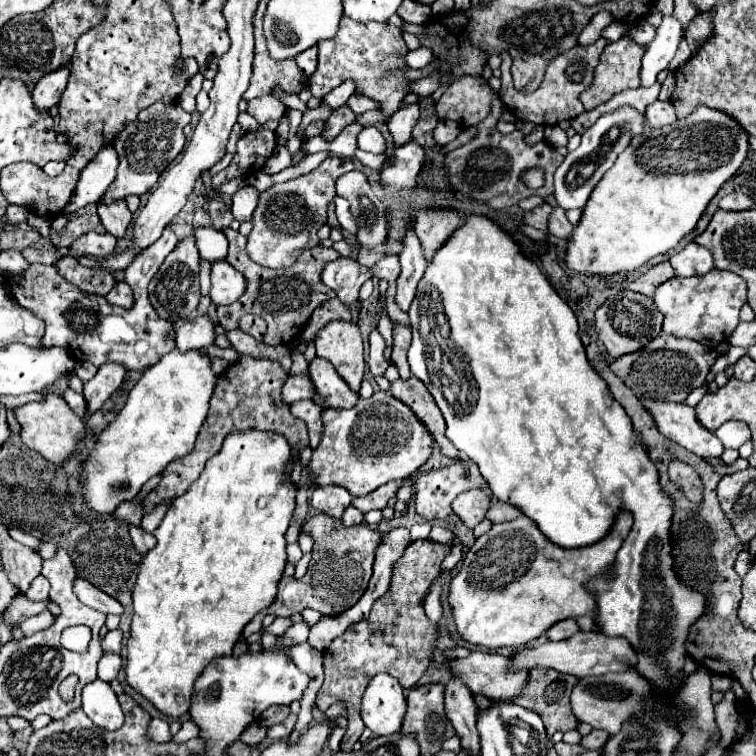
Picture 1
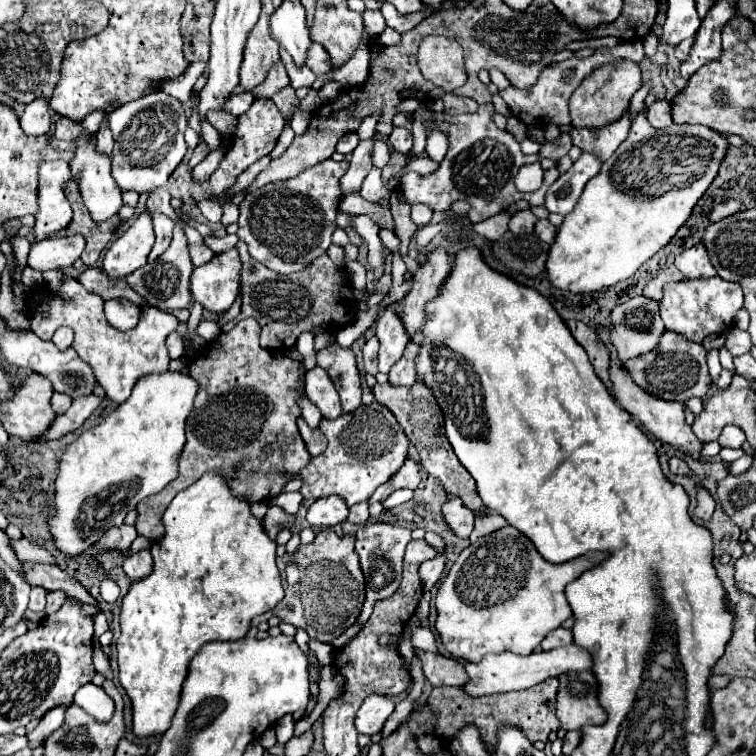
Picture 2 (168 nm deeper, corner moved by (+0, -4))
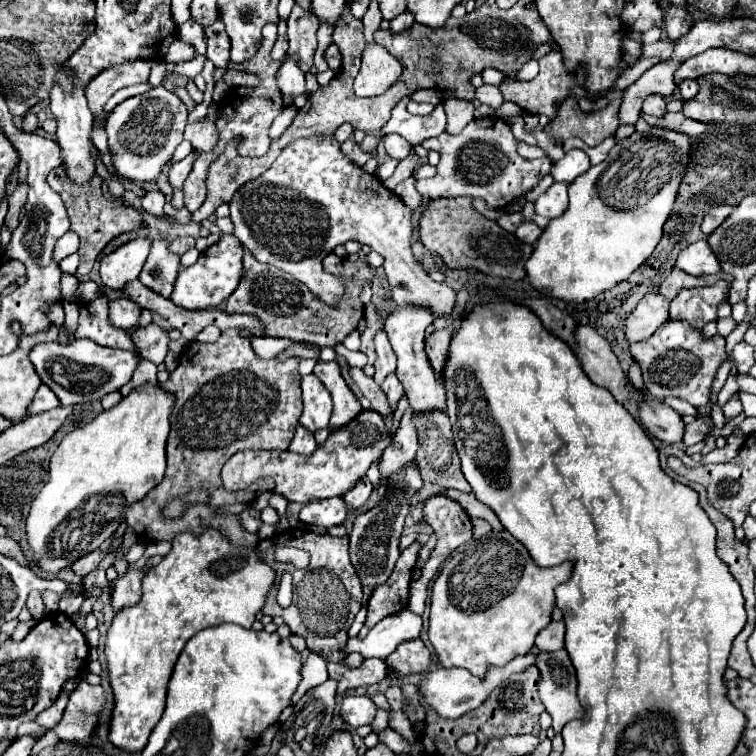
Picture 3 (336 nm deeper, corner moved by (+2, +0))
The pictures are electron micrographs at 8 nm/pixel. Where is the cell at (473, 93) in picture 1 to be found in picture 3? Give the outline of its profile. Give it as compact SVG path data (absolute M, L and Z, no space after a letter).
M448 97L448 99L442 101L442 105L444 105L446 115L448 115L448 127L446 127L446 131L460 133L470 123L470 119L474 117L474 105L470 101Z

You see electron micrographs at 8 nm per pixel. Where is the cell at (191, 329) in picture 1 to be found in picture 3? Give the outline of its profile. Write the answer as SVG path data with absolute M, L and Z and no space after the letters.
M160 325L144 327L144 331L136 331L136 349L140 355L144 355L148 361L160 365L168 353L168 331Z

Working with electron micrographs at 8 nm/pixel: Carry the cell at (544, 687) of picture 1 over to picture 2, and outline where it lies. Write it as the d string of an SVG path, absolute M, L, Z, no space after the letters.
M546 679L530 689L510 691L510 693L502 693L502 695L488 695L488 697L478 697L478 699L468 697L458 687L434 687L432 693L428 695L426 703L434 711L434 715L438 715L436 735L442 741L444 749L452 743L452 739L456 737L456 733L462 727L474 723L474 727L478 727L478 731L480 731L480 737L486 745L486 751L490 755L494 755L500 725L514 725L514 727L522 729L522 733L526 733L526 737L530 741L546 739L550 731L556 731L560 727L558 719L554 715L556 691L558 691L558 679Z

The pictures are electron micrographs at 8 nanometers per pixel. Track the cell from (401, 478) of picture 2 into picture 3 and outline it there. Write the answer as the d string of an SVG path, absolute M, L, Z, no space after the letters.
M408 409L402 415L400 427L392 443L384 449L384 457L380 461L380 477L386 481L400 469L408 467L416 459L416 451L418 451L418 437L416 429L412 427L412 411Z

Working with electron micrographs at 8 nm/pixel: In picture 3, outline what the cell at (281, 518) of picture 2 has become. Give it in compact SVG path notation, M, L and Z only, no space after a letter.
M248 509L248 511L240 513L240 519L242 519L242 525L244 525L250 533L258 533L258 529L260 529L260 525L262 525L260 511L256 511L256 509Z

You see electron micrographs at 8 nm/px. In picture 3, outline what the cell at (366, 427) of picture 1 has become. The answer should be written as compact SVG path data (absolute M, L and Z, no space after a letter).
M364 409L348 425L330 429L328 439L318 445L312 455L288 455L288 451L240 451L228 459L222 469L222 481L228 491L238 491L250 487L260 477L272 477L276 481L276 493L284 495L288 501L308 503L314 499L342 497L354 485L366 477L372 463L380 461L384 449L390 445L392 437L384 419L374 409Z

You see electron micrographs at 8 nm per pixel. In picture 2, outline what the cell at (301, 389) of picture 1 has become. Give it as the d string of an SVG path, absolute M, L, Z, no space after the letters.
M302 397L302 399L300 399L300 407L302 407L302 417L304 417L304 421L306 421L310 427L318 427L320 421L322 421L322 415L318 413L318 407L310 405L310 403L308 403L308 397Z

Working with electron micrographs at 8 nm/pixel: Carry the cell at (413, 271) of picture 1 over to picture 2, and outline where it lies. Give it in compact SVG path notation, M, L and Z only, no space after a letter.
M384 309L382 315L376 319L376 337L380 341L380 351L378 351L378 371L388 373L390 367L402 357L408 335L402 327L400 317L392 309Z

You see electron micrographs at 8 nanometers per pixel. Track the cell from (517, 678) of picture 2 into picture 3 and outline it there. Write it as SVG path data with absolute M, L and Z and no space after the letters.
M526 653L526 655L514 657L514 659L508 661L504 667L494 667L494 665L492 665L492 667L488 667L484 681L478 679L476 675L472 675L468 669L462 669L462 667L452 667L452 669L438 667L438 669L426 673L426 677L424 677L422 683L418 685L418 689L420 689L420 693L424 693L428 705L432 705L432 709L436 709L442 717L456 719L456 717L464 715L466 711L480 707L480 705L488 699L488 695L490 695L500 683L504 683L510 675L522 673L522 671L526 671L528 667L536 665L536 657L538 657L536 653Z

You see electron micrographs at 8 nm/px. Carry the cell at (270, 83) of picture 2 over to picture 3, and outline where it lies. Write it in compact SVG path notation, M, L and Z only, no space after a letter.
M278 37L270 55L272 55L274 61L282 61L286 57L286 51L288 51L288 41L284 37Z

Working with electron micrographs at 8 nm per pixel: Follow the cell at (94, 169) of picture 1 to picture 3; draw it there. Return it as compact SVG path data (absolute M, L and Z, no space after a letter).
M124 63L120 67L110 67L108 71L102 71L96 79L92 79L92 83L88 85L86 99L88 99L88 107L96 119L96 127L102 129L106 125L106 111L104 111L104 103L122 87L128 85L136 85L136 83L144 83L150 75L150 67L152 63Z

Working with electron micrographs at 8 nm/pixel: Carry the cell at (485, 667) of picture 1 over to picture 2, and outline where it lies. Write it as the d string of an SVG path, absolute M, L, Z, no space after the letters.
M416 649L414 655L420 659L424 677L432 683L432 687L442 687L442 685L462 687L466 683L464 665L454 661L452 657L444 657L440 653L430 653L422 649Z

